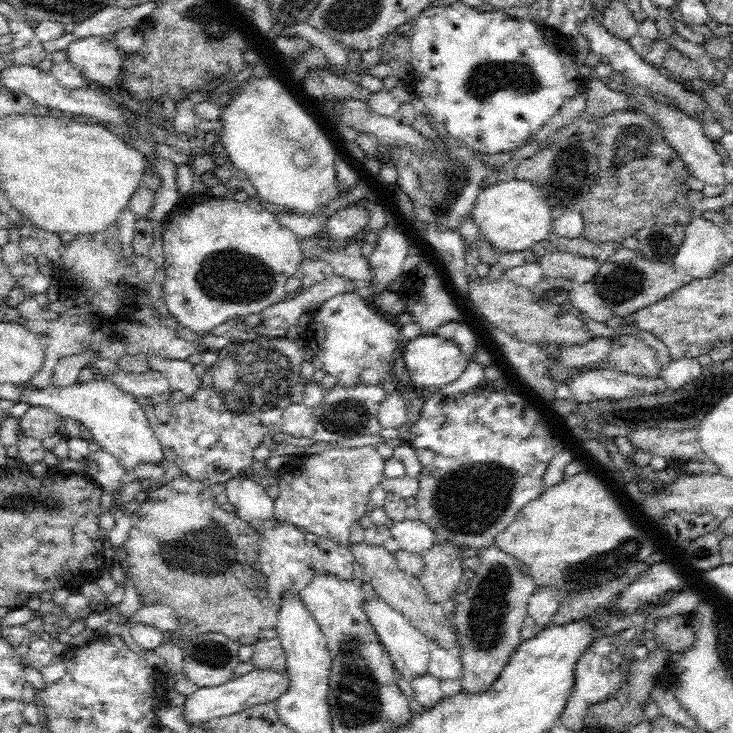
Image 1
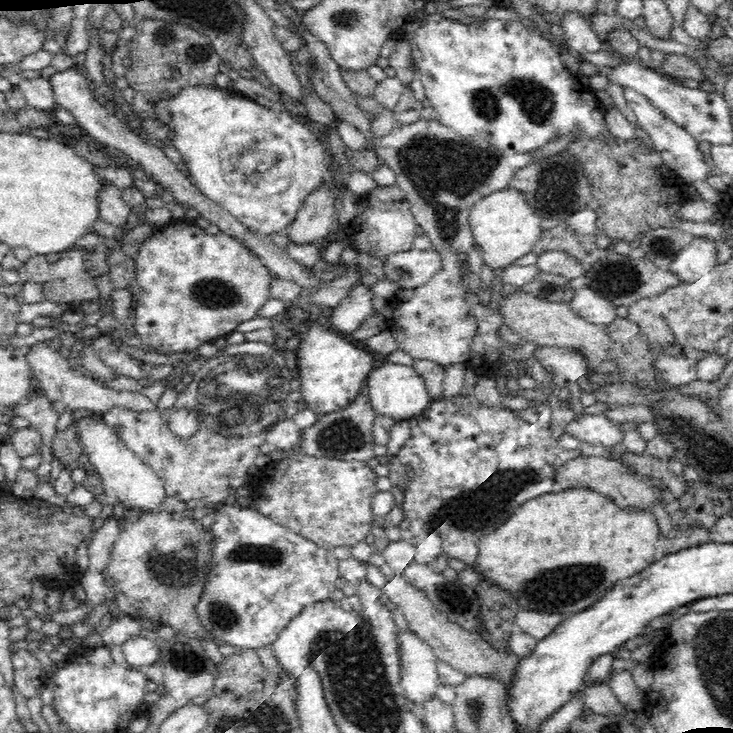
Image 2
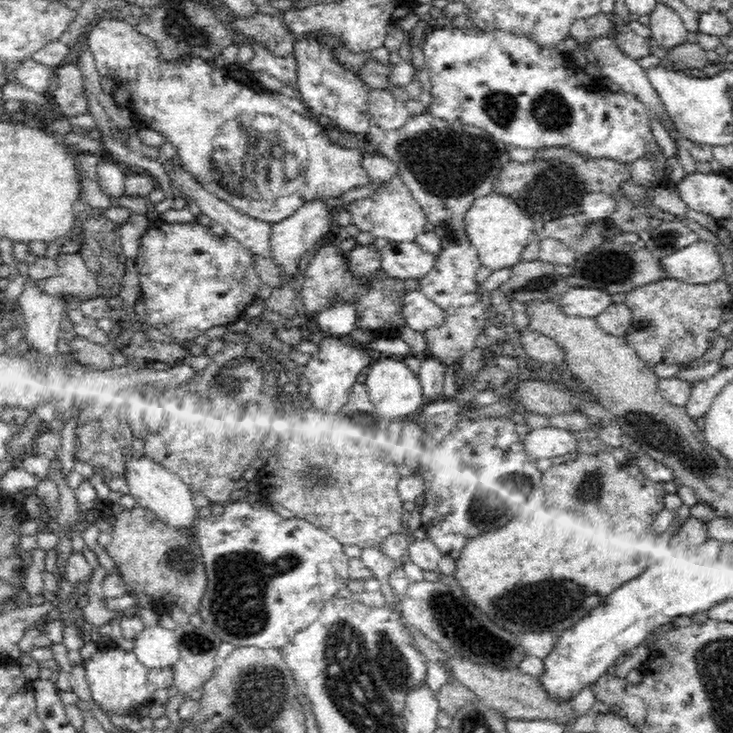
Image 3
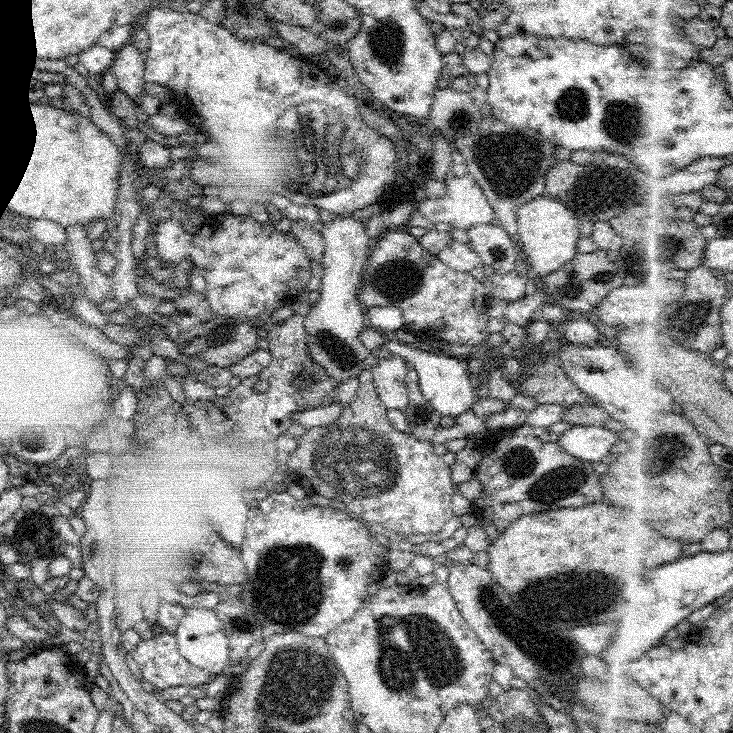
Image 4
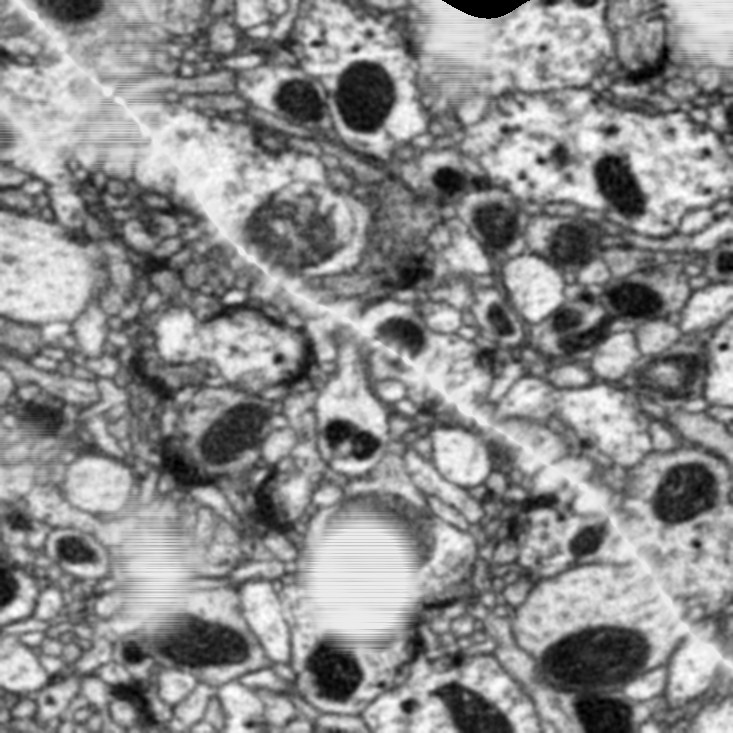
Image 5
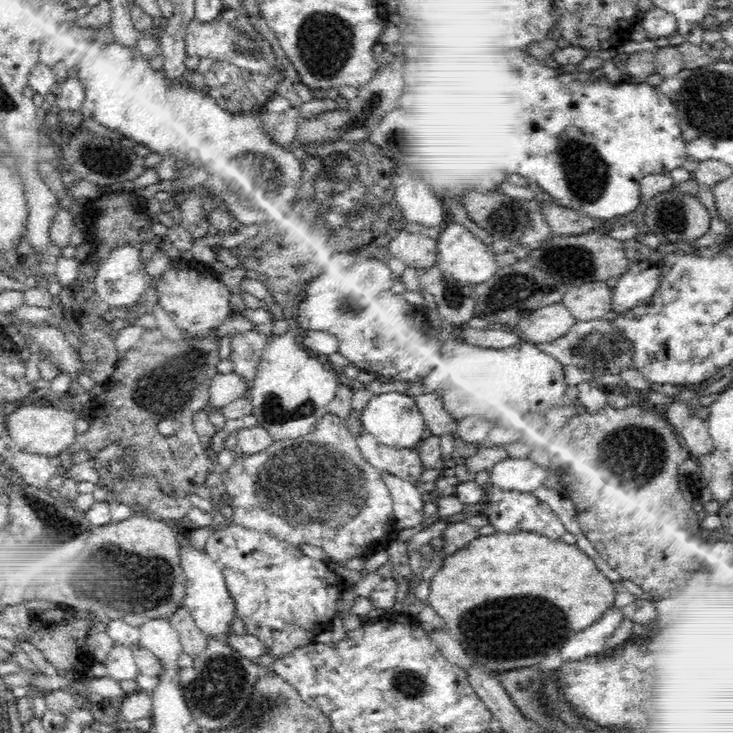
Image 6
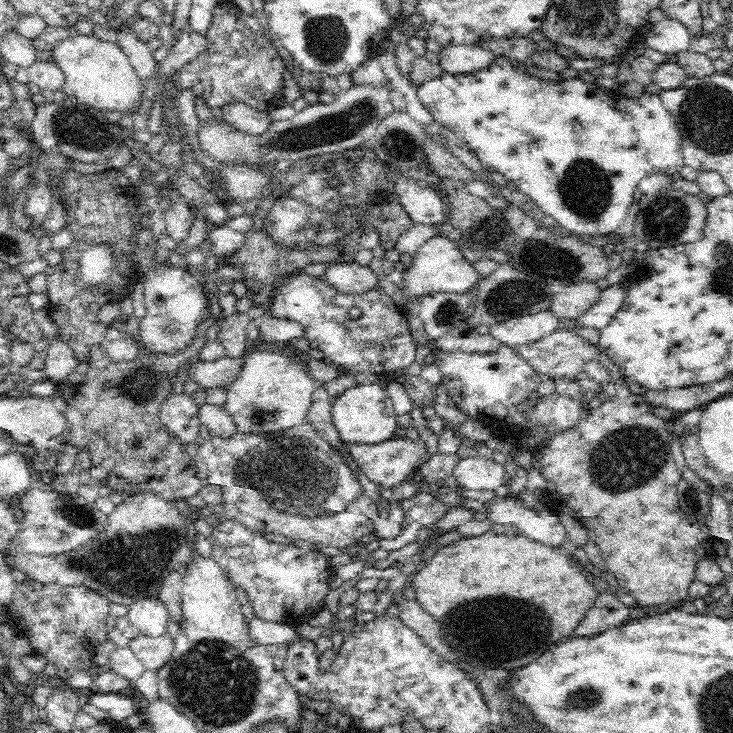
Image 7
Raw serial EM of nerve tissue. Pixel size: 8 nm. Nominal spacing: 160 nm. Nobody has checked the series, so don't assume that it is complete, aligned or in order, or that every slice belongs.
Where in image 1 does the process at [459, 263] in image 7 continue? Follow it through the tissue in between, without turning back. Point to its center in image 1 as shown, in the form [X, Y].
[515, 217]

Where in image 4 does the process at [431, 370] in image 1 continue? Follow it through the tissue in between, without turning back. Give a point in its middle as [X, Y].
[445, 382]

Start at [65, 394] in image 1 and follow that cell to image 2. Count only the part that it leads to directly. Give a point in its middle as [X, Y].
[126, 477]

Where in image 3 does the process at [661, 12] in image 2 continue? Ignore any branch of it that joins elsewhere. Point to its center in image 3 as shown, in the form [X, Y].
[668, 31]

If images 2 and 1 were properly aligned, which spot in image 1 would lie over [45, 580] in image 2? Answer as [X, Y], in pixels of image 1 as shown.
[57, 568]

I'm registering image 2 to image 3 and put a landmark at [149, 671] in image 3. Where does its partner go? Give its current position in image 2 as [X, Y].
[134, 678]

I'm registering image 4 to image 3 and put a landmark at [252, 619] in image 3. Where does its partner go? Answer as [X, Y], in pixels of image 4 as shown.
[296, 604]

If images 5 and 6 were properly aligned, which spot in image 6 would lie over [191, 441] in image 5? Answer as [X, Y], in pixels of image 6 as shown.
[131, 381]

